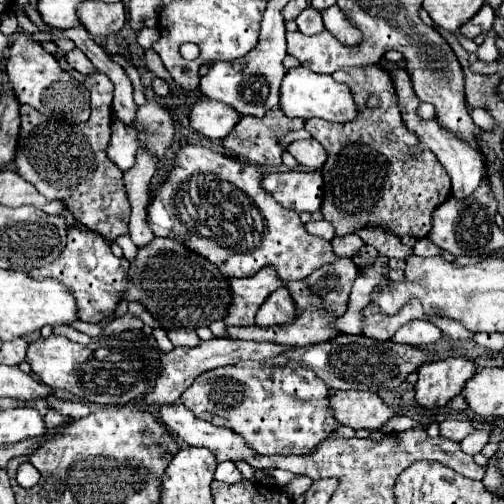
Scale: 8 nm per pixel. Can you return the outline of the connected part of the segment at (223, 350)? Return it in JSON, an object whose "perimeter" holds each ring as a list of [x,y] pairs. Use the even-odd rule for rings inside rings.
{"perimeter":[[[212,339],[212,341],[202,341],[198,347],[176,347],[172,353],[164,355],[164,367],[162,367],[162,375],[158,375],[156,385],[152,391],[148,391],[144,395],[144,403],[146,405],[170,405],[170,403],[178,403],[180,395],[184,393],[186,387],[192,385],[192,379],[196,379],[200,373],[216,369],[220,365],[234,365],[242,359],[252,359],[252,361],[268,361],[274,359],[278,355],[282,355],[284,351],[288,351],[292,347],[288,345],[280,345],[280,343],[256,343],[256,341],[242,341],[242,339]]]}

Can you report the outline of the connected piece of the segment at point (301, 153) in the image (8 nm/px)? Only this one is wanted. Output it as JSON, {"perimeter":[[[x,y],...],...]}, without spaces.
{"perimeter":[[[306,139],[306,141],[294,141],[288,145],[288,151],[296,157],[296,161],[308,169],[322,169],[326,161],[326,151],[316,139]]]}

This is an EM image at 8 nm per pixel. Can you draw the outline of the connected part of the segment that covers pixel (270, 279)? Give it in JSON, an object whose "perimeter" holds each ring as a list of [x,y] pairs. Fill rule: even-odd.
{"perimeter":[[[262,267],[256,275],[250,275],[248,279],[230,279],[232,289],[232,305],[224,319],[226,325],[236,327],[248,327],[256,325],[254,315],[258,307],[266,300],[268,295],[286,283],[276,275],[274,267]]]}

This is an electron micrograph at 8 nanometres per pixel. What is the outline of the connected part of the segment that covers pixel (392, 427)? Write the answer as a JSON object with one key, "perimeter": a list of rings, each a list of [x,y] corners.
{"perimeter":[[[394,417],[394,421],[388,421],[388,425],[384,425],[384,433],[396,433],[396,431],[406,431],[412,427],[418,427],[420,421],[412,419],[412,417]]]}

